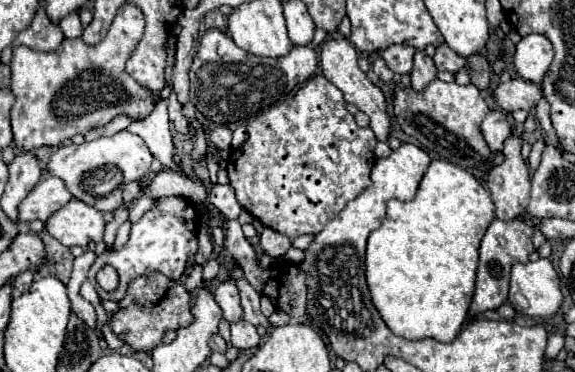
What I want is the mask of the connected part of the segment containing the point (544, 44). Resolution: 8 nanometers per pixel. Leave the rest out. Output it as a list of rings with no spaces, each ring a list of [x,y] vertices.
[[[543,34],[523,36],[513,56],[517,74],[531,82],[543,80],[545,72],[551,66],[551,60],[553,60],[553,48],[551,48],[551,42]]]

